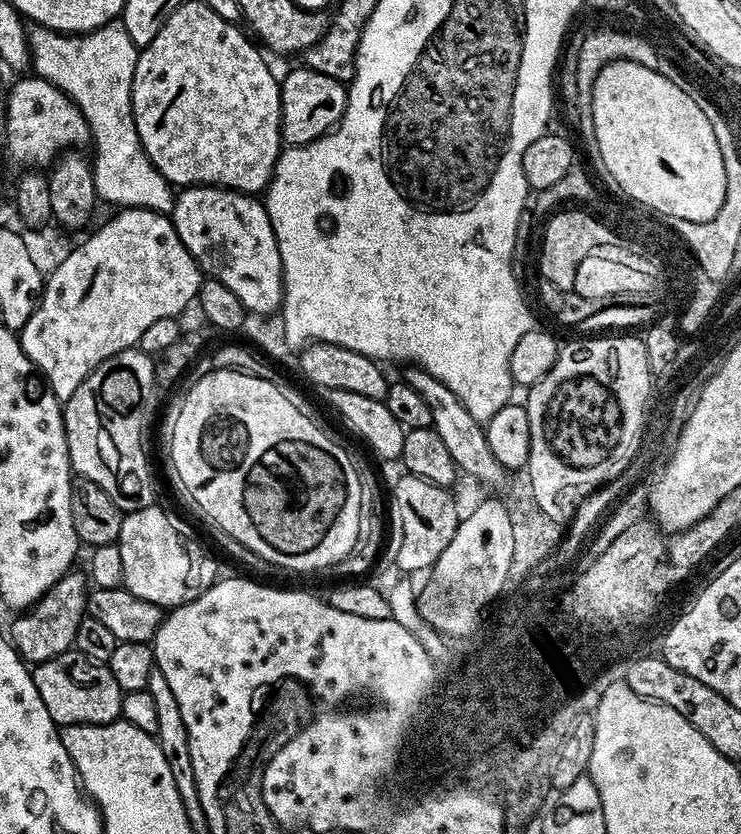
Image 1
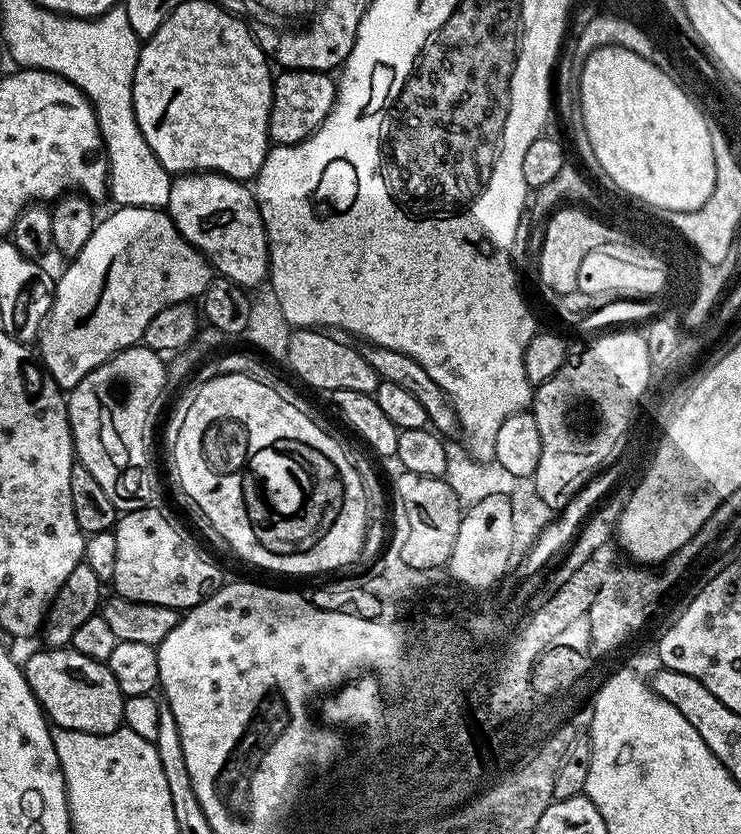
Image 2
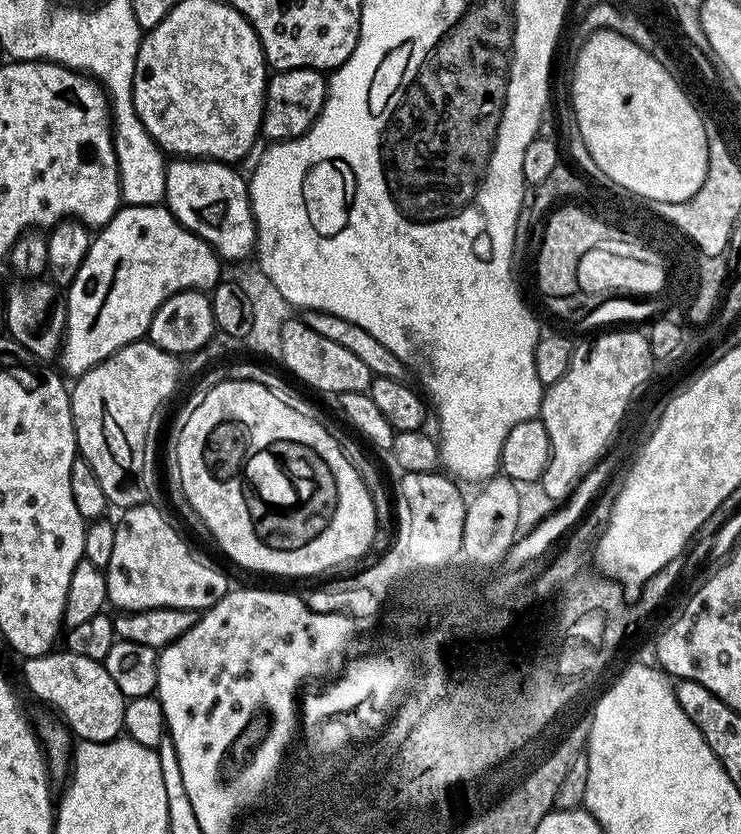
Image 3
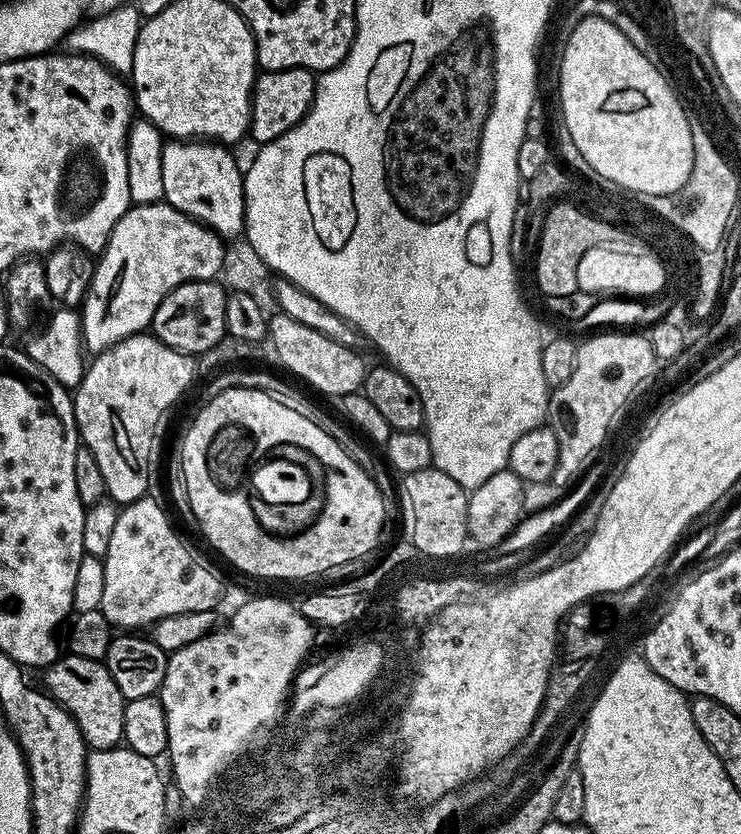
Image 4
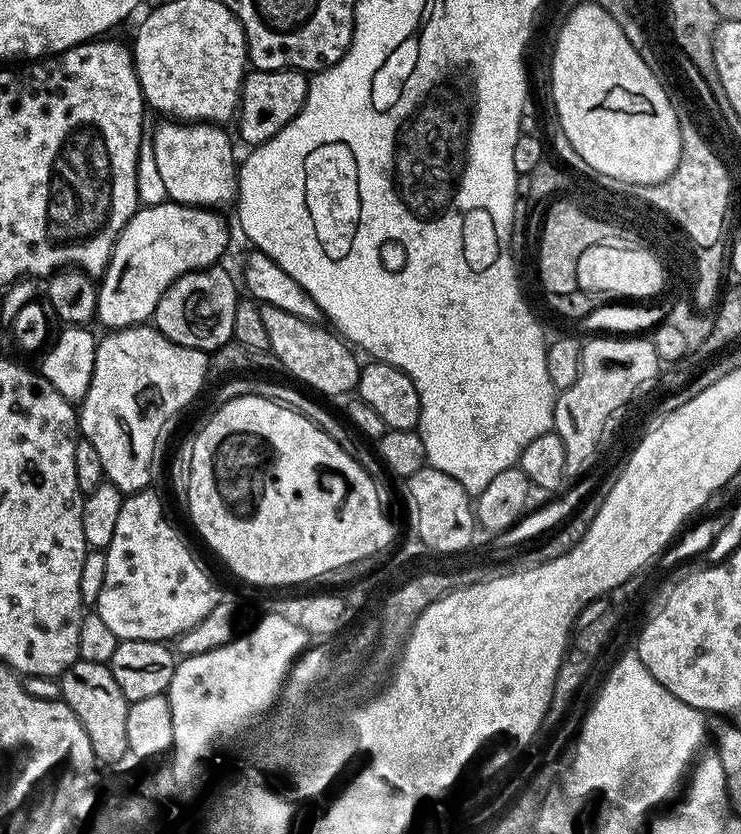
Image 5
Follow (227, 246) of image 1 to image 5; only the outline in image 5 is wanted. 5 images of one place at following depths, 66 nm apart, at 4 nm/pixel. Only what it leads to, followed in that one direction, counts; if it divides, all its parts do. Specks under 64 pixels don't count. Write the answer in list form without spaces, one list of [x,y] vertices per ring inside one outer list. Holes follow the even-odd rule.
[[[171,118],[165,119],[164,124],[160,124],[156,128],[156,133],[151,133],[150,143],[154,150],[154,158],[157,161],[158,171],[162,178],[163,184],[166,186],[166,194],[168,200],[177,204],[190,204],[193,208],[211,208],[213,210],[219,209],[219,204],[231,205],[236,198],[236,189],[238,187],[238,156],[236,160],[236,152],[232,149],[232,140],[224,133],[225,129],[218,124],[205,124],[203,122],[177,122]]]

